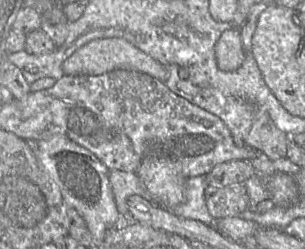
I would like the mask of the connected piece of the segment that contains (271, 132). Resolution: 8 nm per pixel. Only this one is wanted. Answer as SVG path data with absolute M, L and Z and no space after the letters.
M257 114L242 145L252 147L275 161L286 158L288 135L277 128L268 114Z

